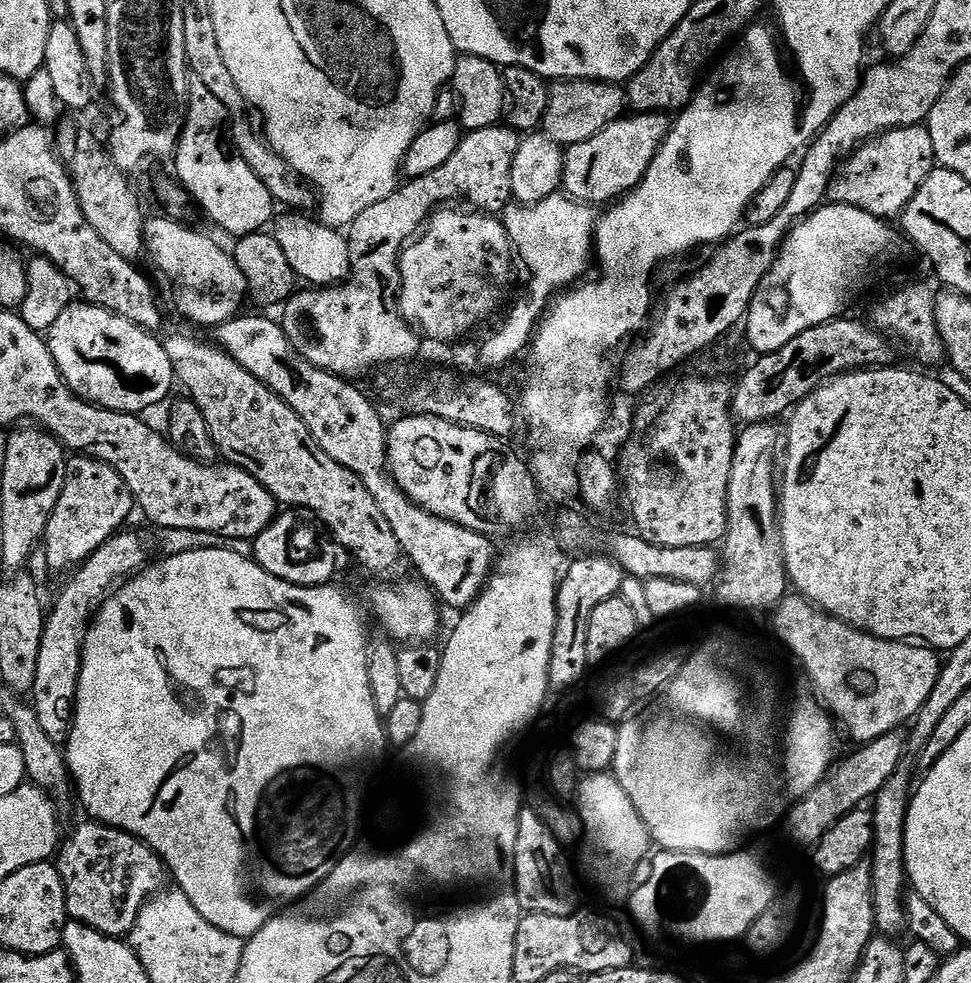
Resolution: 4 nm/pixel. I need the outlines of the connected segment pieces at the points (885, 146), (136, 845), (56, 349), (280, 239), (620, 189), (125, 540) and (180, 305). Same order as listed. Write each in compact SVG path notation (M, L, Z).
M917 126L914 128L889 128L881 132L879 136L872 137L874 152L858 154L858 162L850 162L850 168L844 172L844 180L832 180L828 184L827 199L833 204L845 204L866 210L870 214L881 218L899 217L904 208L918 194L918 186L926 182L926 178L932 169L937 167L936 155L934 154L934 142L930 138L927 127Z
M87 822L80 824L72 837L65 839L58 849L54 863L62 878L62 886L66 890L66 910L75 923L85 924L107 936L124 938L138 922L140 911L149 900L165 887L166 869L160 855L140 841L137 836L123 832L120 828L112 828L109 824Z
M73 302L66 310L62 310L62 315L59 316L58 322L54 322L54 326L48 329L46 333L48 341L48 349L54 358L54 362L58 366L58 370L62 374L62 378L70 386L70 390L75 396L80 396L84 400L88 400L92 404L96 404L99 408L106 410L114 410L115 412L131 412L133 414L144 414L147 408L156 408L168 395L172 392L172 384L177 383L176 371L172 369L170 362L170 354L166 354L163 343L153 333L146 331L142 326L138 326L134 322L130 322L126 318L119 316L117 312L111 312L105 308L99 308L96 304L87 302Z
M284 214L284 216L275 221L274 235L278 245L282 246L283 253L286 254L287 261L290 262L290 266L293 268L295 275L305 285L308 286L331 286L333 284L339 284L348 278L350 271L350 254L348 253L347 239L337 229L329 228L327 224L321 222L319 219L313 218L308 214Z
M663 112L628 114L603 128L598 134L594 134L594 138L586 138L586 142L571 145L564 154L563 191L582 204L608 206L631 192L632 189L637 188L642 182L646 170L650 170L650 162L654 162L662 142L668 137L670 124L669 121L664 120L667 119Z
M121 530L111 536L103 546L94 550L89 560L85 560L67 577L68 585L60 592L56 605L51 605L44 622L42 634L42 646L38 650L38 674L34 674L34 689L40 692L34 707L38 714L38 722L42 722L42 730L46 730L47 736L58 745L68 743L68 736L72 732L72 715L76 713L76 695L78 694L78 678L80 667L84 661L84 640L88 636L88 625L92 623L95 615L103 606L105 600L120 587L121 584L132 579L149 563L148 544L136 532Z
M159 214L144 225L146 252L160 272L172 283L176 308L194 324L214 330L222 322L241 315L245 298L249 295L248 277L236 265L233 253L215 244L208 236L179 224L179 219Z

